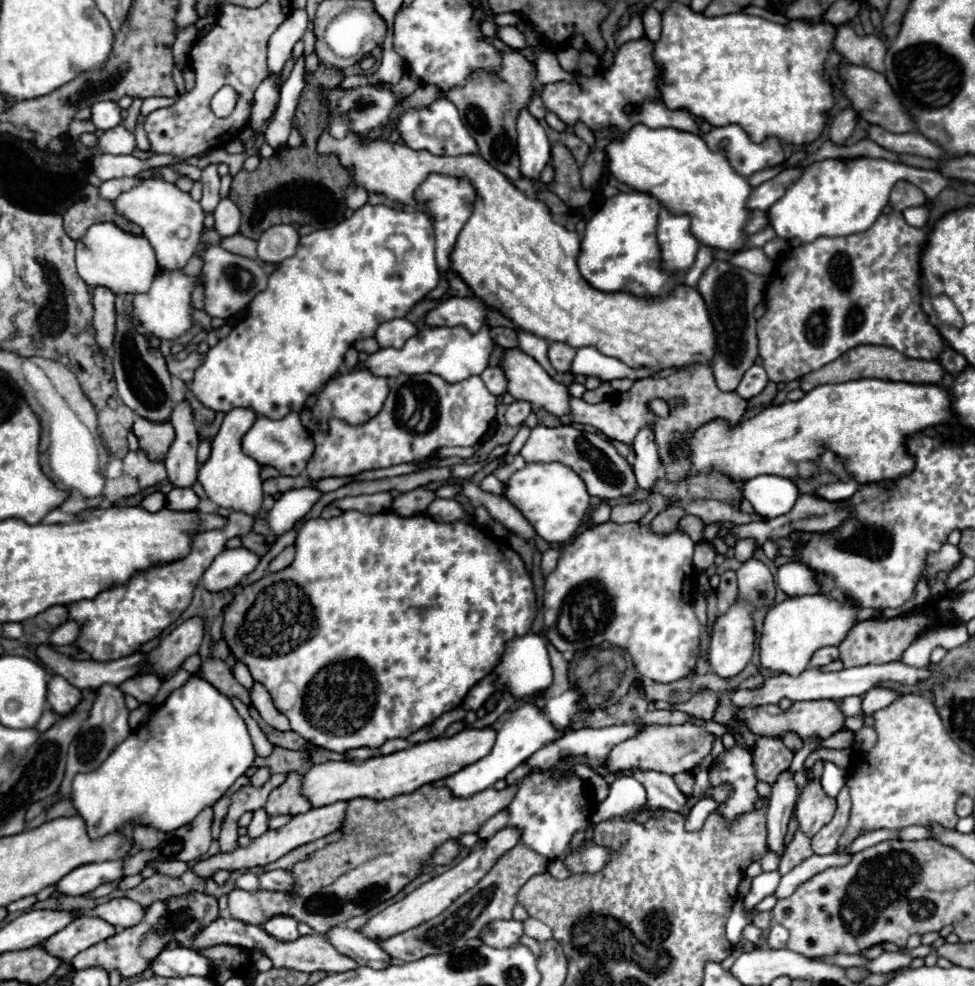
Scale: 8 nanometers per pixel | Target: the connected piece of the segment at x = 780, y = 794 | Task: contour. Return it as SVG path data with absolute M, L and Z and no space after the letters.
M786 770L778 776L778 780L772 784L772 796L770 806L766 812L768 818L768 850L782 856L786 846L784 838L788 832L788 822L794 812L796 804L796 784L792 774Z

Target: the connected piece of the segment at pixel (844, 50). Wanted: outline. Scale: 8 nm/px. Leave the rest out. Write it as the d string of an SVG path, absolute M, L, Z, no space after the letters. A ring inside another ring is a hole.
M840 24L834 50L840 52L850 64L868 66L876 72L884 72L886 46L876 34L858 36L848 24Z

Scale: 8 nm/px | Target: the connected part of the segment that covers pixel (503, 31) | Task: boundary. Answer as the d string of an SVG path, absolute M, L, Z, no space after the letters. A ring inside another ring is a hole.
M498 26L496 30L498 30L498 38L500 38L506 46L510 46L510 48L514 48L514 50L528 48L528 44L526 44L526 40L524 40L524 34L522 34L516 26Z

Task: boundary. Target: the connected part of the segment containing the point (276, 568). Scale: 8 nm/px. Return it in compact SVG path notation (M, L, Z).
M288 546L284 548L270 564L268 564L268 572L280 572L282 568L286 568L294 558L294 546Z

